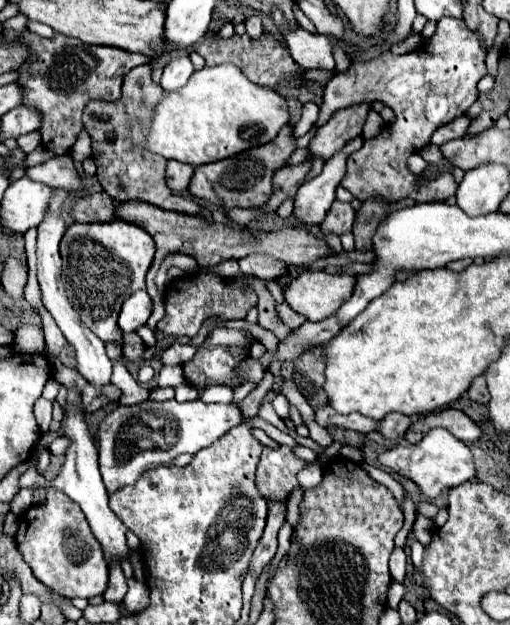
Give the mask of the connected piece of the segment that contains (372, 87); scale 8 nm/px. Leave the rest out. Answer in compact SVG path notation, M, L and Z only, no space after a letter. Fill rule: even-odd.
M443 17L438 20L436 32L428 46L402 56L386 50L366 62L352 62L346 72L338 72L324 90L324 102L320 106L316 126L328 122L338 108L348 108L362 102L372 104L380 100L396 114L396 122L390 129L383 129L378 136L365 139L361 149L348 156L348 170L342 178L342 186L362 202L366 198L382 198L386 202L406 198L414 202L444 202L454 196L458 184L452 173L438 174L430 180L422 180L420 184L420 176L410 172L406 160L430 142L430 136L438 126L464 116L474 104L478 98L476 84L482 76L486 76L484 60L486 50L478 38L466 30L464 21ZM385 132L388 135L384 135Z

